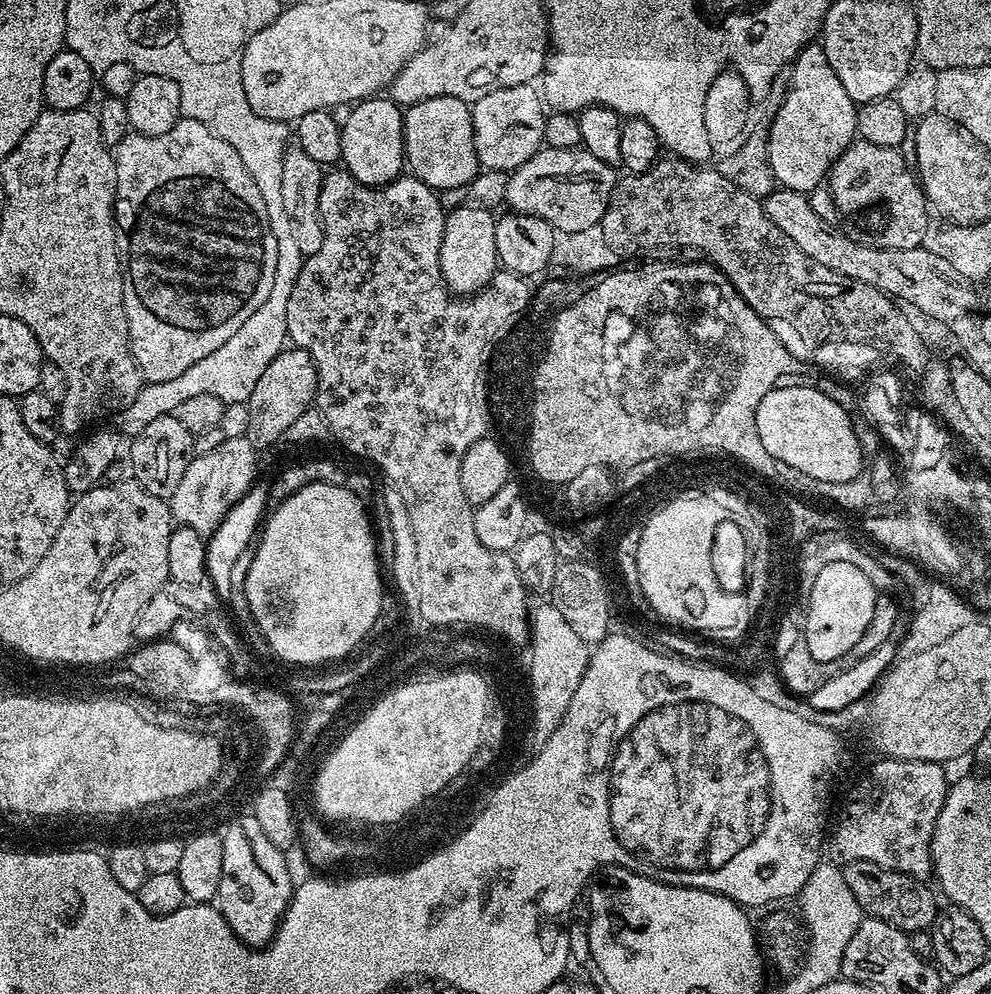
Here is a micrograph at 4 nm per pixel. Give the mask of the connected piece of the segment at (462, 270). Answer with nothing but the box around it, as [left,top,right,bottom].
[440,206,498,296]

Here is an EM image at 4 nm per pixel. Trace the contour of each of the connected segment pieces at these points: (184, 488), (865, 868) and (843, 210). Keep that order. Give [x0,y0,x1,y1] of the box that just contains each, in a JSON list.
[[170,436,258,538],[843,860,938,933],[826,138,930,248]]

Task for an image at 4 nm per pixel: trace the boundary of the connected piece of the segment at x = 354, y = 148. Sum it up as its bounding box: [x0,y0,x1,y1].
[340,98,406,186]

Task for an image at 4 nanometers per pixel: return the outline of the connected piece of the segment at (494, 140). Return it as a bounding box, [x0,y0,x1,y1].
[471,83,546,174]

